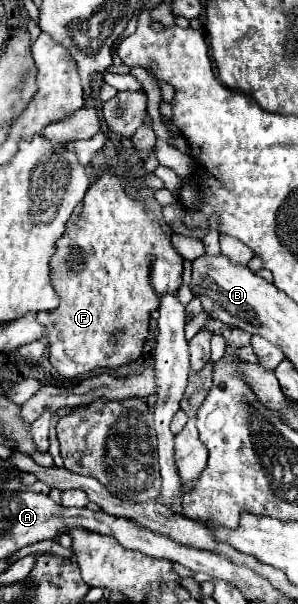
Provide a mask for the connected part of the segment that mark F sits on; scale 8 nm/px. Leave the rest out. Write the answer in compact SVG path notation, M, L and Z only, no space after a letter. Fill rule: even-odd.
M107 168L101 172L101 176L89 186L83 202L73 210L69 222L67 222L67 230L63 234L63 238L57 242L57 252L55 256L51 258L51 278L53 278L53 286L57 290L57 294L61 296L61 304L59 308L55 308L53 312L41 312L39 314L39 320L43 324L51 324L53 330L49 330L49 360L51 364L55 366L55 370L59 372L59 376L63 378L84 378L88 377L92 371L97 368L117 368L121 364L127 364L135 358L141 356L141 350L143 350L143 342L147 338L147 326L149 326L149 316L153 310L159 308L159 296L157 294L163 294L163 292L173 292L181 286L181 272L183 272L183 258L181 254L173 248L171 244L171 236L165 232L165 228L159 224L159 220L153 216L153 212L149 210L149 206L141 200L135 200L133 196L129 196L125 192L125 176L123 174L117 174L115 170ZM151 238L167 238L167 242L159 242L159 246L153 250L153 244L151 244Z

